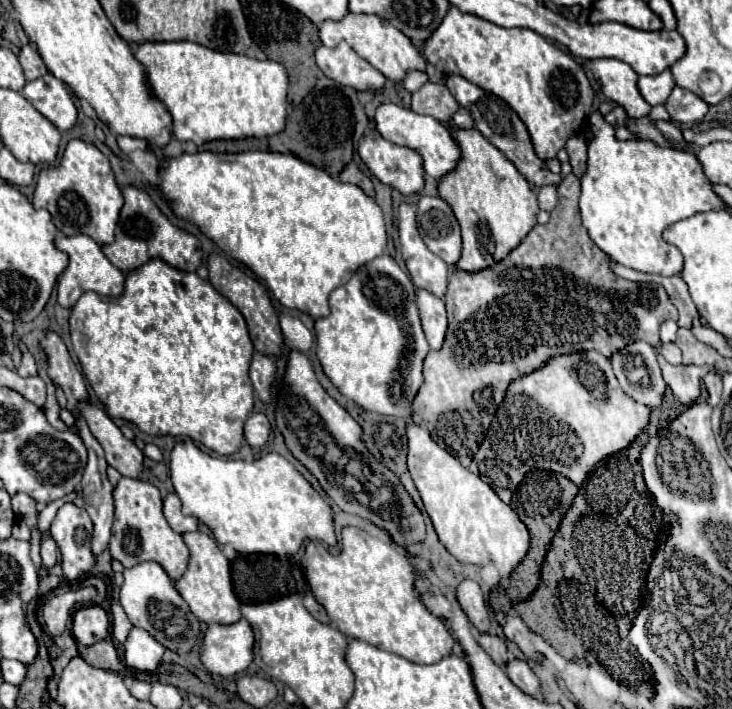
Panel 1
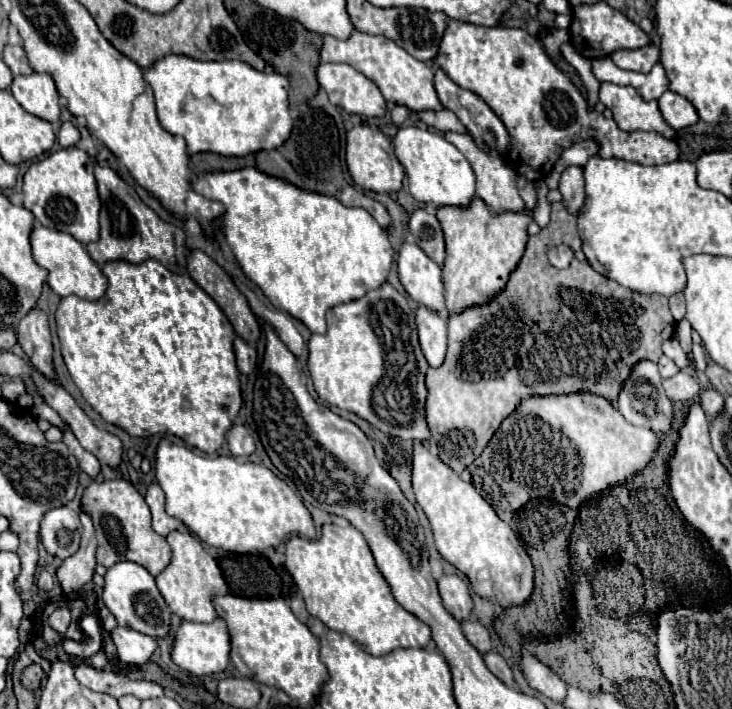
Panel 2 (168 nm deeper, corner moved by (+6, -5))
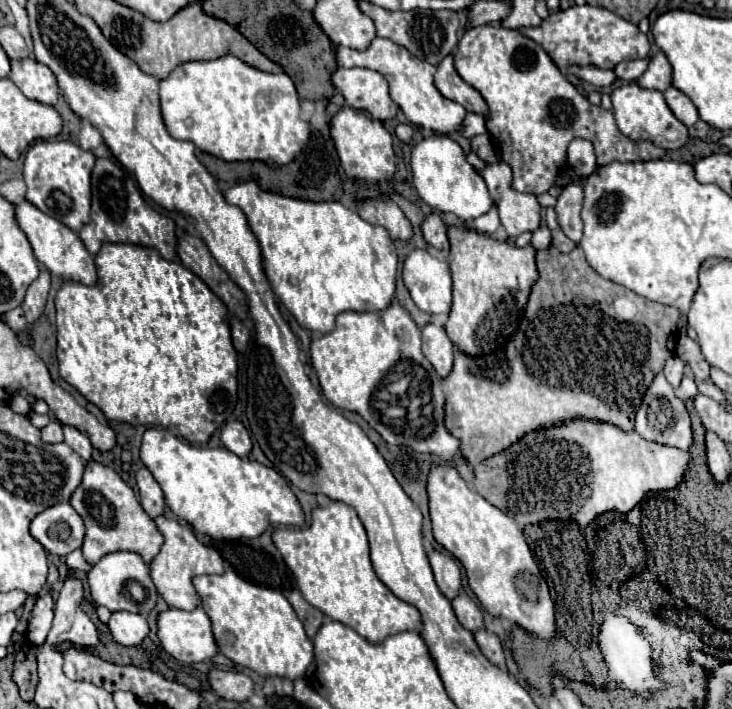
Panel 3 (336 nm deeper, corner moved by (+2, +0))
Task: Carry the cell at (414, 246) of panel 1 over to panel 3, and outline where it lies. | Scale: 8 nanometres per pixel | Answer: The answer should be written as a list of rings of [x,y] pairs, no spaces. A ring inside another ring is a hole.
[[[415,249],[405,259],[403,281],[421,311],[431,315],[451,311],[451,271],[447,261]]]

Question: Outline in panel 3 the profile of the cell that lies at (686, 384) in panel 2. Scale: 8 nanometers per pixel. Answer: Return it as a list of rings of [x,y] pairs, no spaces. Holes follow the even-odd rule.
[[[683,377],[681,385],[675,389],[675,395],[677,395],[681,401],[695,399],[695,395],[697,395],[697,385],[695,385],[695,381],[689,379],[689,377]]]

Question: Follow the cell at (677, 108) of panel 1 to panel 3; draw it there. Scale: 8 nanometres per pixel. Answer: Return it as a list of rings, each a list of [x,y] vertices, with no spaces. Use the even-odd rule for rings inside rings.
[[[669,87],[669,89],[665,91],[665,101],[667,101],[669,109],[673,111],[673,115],[675,115],[681,123],[685,123],[687,127],[691,127],[691,125],[695,125],[695,123],[699,121],[697,107],[695,107],[695,105],[691,103],[691,99],[689,99],[685,93],[681,93],[679,89]]]

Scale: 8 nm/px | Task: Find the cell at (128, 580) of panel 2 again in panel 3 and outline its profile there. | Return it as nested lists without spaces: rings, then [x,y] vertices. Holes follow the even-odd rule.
[[[117,551],[101,557],[101,561],[97,561],[87,573],[87,583],[95,605],[103,605],[109,611],[131,611],[147,615],[155,607],[159,597],[149,577],[147,563],[141,559],[141,555],[129,551]]]

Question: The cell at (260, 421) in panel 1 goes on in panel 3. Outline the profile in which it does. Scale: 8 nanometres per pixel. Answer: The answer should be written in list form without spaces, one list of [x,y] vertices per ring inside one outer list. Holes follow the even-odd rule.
[[[229,421],[221,427],[221,443],[237,457],[247,457],[251,451],[249,433],[239,421]]]

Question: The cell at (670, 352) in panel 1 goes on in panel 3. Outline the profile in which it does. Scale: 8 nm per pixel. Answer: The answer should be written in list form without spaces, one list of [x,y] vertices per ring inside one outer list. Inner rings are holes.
[[[673,355],[673,357],[667,361],[663,373],[665,373],[667,381],[669,381],[673,387],[677,387],[677,385],[681,383],[681,379],[683,379],[683,367],[685,367],[685,363],[683,363],[677,355]]]

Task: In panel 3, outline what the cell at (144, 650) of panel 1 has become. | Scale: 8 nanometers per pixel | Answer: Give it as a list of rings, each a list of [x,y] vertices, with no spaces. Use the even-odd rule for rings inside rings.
[[[113,611],[107,623],[113,639],[121,645],[139,645],[149,635],[149,625],[143,615],[129,611]]]

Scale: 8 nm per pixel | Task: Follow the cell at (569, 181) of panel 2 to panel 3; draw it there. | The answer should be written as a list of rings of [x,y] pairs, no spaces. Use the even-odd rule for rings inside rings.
[[[567,185],[563,189],[563,193],[557,197],[555,213],[557,213],[559,227],[575,243],[579,243],[581,229],[583,229],[583,221],[579,215],[581,207],[583,207],[583,187],[581,185]]]

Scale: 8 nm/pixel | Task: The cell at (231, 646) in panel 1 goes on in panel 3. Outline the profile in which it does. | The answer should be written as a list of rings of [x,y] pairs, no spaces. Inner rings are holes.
[[[195,607],[193,611],[181,611],[181,609],[167,609],[157,613],[157,637],[161,641],[161,647],[183,663],[199,663],[203,659],[211,659],[217,655],[217,645],[211,631],[211,621],[203,607]]]

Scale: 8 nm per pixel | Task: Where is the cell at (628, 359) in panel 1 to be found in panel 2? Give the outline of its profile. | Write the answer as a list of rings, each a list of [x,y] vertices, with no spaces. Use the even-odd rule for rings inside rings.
[[[639,360],[633,366],[629,380],[625,380],[625,384],[621,386],[621,392],[617,396],[617,408],[625,416],[625,420],[629,420],[635,426],[647,426],[655,434],[669,432],[673,410],[671,410],[671,400],[665,396],[665,390],[661,386],[661,376],[659,376],[657,364],[653,364],[651,360]]]

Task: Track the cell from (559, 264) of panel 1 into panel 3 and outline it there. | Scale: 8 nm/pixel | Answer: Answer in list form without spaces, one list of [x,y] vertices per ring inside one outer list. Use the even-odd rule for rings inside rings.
[[[551,245],[549,249],[537,251],[537,269],[539,269],[539,279],[531,289],[529,303],[525,307],[521,325],[519,325],[517,333],[513,335],[513,339],[503,349],[499,349],[497,353],[481,355],[475,359],[463,355],[461,351],[455,351],[453,371],[449,377],[441,379],[441,387],[443,387],[443,393],[447,397],[445,425],[447,425],[449,433],[461,441],[461,453],[465,455],[465,459],[471,467],[475,467],[475,465],[483,463],[485,459],[505,451],[505,447],[511,447],[513,443],[517,443],[521,439],[521,435],[527,435],[529,431],[539,431],[541,427],[557,427],[557,423],[567,423],[569,419],[597,419],[603,423],[613,423],[615,427],[621,427],[621,431],[633,431],[633,419],[637,413],[637,403],[641,403],[641,399],[643,399],[649,383],[655,379],[655,375],[663,371],[669,355],[675,353],[679,311],[675,307],[661,305],[661,303],[649,301],[645,297],[639,297],[633,291],[629,291],[629,289],[625,289],[625,287],[621,287],[609,279],[603,279],[595,269],[591,269],[591,265],[587,263],[581,249],[573,249],[571,253],[563,255]]]

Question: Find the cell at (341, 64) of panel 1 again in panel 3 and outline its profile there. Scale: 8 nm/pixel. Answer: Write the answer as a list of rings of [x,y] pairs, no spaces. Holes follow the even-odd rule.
[[[339,67],[333,73],[333,85],[341,91],[349,107],[367,111],[373,119],[387,121],[393,119],[399,111],[399,107],[389,97],[387,79],[377,71]]]

